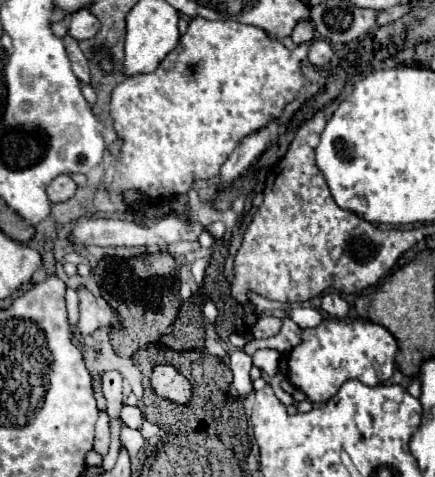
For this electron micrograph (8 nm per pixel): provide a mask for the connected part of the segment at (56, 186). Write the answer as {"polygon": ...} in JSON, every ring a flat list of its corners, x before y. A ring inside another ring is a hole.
{"polygon":[[58,176,48,186,50,202,66,202,74,196,74,192,76,192,76,184,70,176]]}

